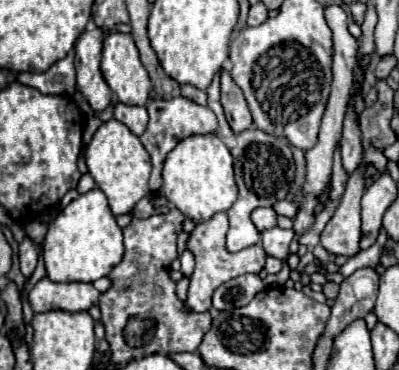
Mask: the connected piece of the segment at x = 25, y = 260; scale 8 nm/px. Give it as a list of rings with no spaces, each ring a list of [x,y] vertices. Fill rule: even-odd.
[[[24,238],[22,244],[20,244],[20,270],[24,274],[24,278],[30,278],[34,268],[36,268],[36,262],[38,262],[38,252],[36,252],[36,246],[30,238]]]

